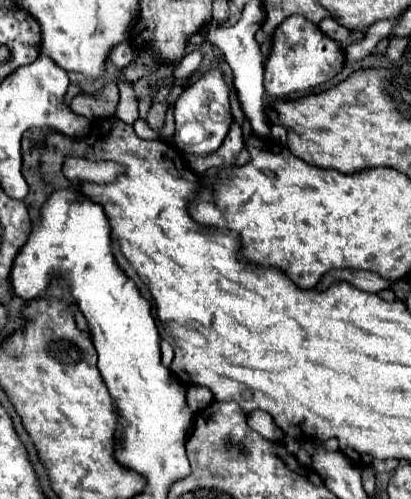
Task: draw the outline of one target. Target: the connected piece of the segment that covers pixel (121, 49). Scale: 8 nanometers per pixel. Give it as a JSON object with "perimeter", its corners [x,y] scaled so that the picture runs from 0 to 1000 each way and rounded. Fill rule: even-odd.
{"perimeter":[[[297,86],[297,90],[287,90],[287,94],[277,94],[277,98],[268,102],[268,122],[273,122],[282,134],[292,134],[292,138],[311,134],[316,122],[321,122],[321,114],[326,114],[326,102],[321,102],[321,94],[316,94],[311,86]]]}

